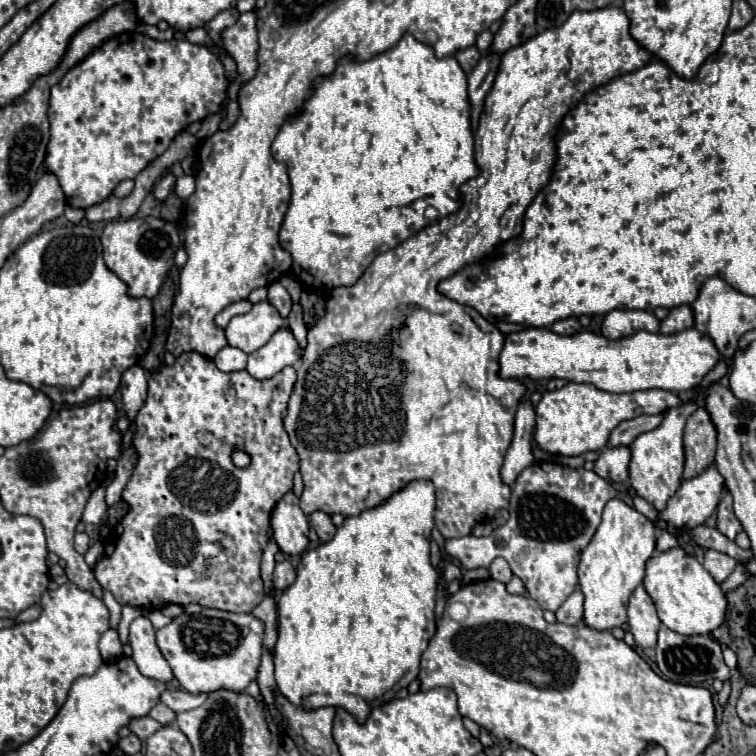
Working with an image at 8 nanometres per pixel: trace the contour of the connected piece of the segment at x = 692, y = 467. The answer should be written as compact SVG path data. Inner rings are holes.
M705 407L697 409L685 425L685 471L683 479L697 477L715 459L717 431Z

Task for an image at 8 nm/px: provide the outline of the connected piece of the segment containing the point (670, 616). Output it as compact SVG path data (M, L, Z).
M683 547L655 553L647 561L643 587L653 599L661 623L681 635L709 635L725 619L725 595L721 593L715 579L705 571L705 567Z

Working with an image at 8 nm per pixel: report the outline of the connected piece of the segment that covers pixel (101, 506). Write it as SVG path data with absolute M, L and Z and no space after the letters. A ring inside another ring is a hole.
M97 487L83 511L83 523L95 523L95 525L103 525L103 517L107 513L107 503L105 503L105 489Z

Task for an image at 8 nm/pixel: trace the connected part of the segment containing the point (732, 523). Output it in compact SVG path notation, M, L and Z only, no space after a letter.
M725 493L725 497L721 499L719 507L717 507L717 529L729 539L733 541L735 535L741 531L741 523L737 521L737 517L733 515L733 497L729 493Z

